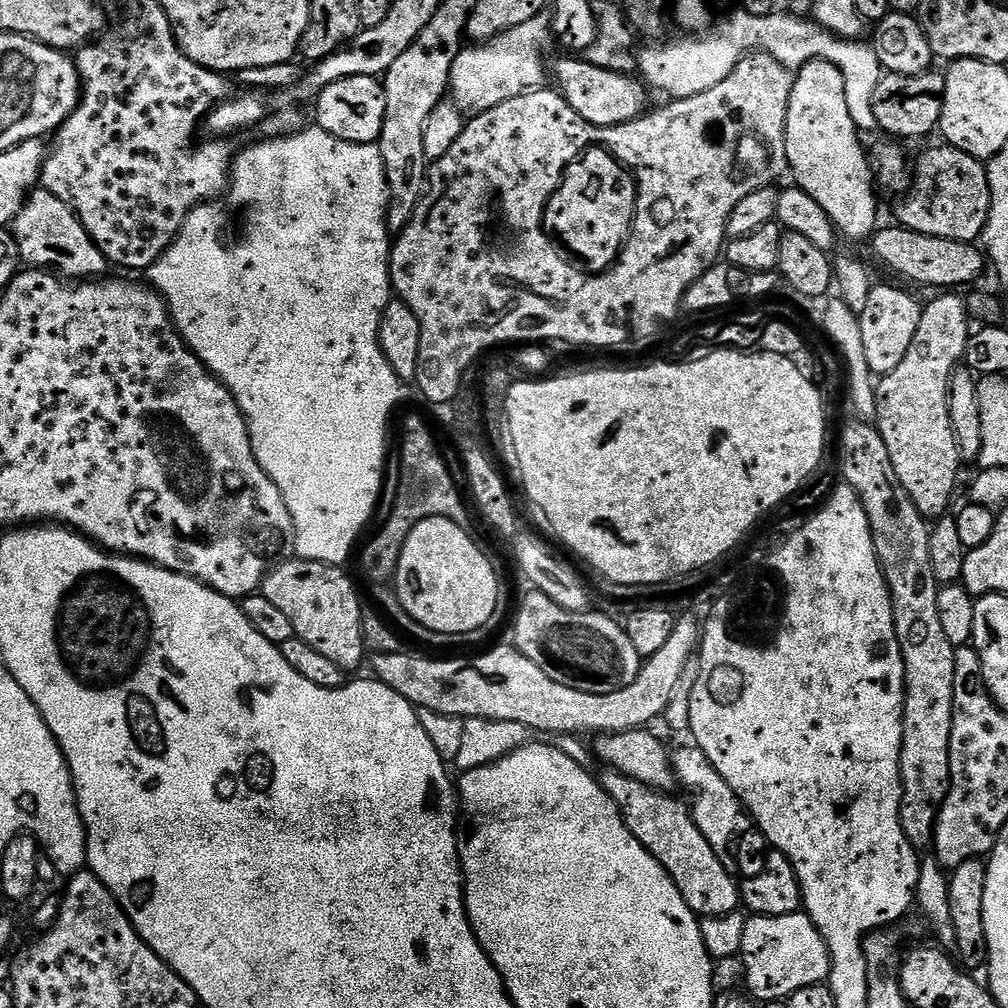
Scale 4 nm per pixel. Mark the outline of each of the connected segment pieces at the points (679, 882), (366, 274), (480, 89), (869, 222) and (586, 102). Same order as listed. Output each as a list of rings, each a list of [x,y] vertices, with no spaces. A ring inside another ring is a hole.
[[[608,766],[603,770],[605,772],[598,776],[600,784],[618,806],[630,834],[634,834],[634,838],[638,838],[638,842],[642,842],[642,846],[662,862],[674,886],[678,886],[678,894],[682,894],[686,906],[690,906],[690,910],[700,918],[725,916],[737,911],[742,904],[737,877],[722,866],[718,854],[714,854],[710,842],[706,842],[702,830],[698,830],[689,805],[679,804],[675,795],[651,788],[617,768]]]
[[[318,126],[301,127],[291,134],[276,134],[272,140],[260,140],[257,144],[252,144],[244,153],[235,157],[232,165],[232,175],[230,177],[230,187],[219,198],[197,204],[195,210],[188,215],[186,222],[182,226],[180,235],[176,238],[176,243],[171,244],[169,248],[160,255],[152,267],[147,269],[146,276],[150,281],[151,287],[155,288],[161,296],[164,297],[164,303],[168,306],[168,313],[172,315],[172,323],[175,324],[177,332],[180,333],[184,343],[207,368],[219,378],[220,383],[224,384],[232,391],[232,397],[238,402],[240,412],[248,422],[248,433],[252,449],[256,455],[256,461],[266,470],[266,474],[278,486],[286,506],[290,510],[292,519],[292,530],[294,533],[294,552],[301,560],[317,560],[323,564],[335,564],[337,566],[347,565],[348,555],[352,552],[352,547],[356,544],[356,539],[360,536],[360,531],[368,524],[368,519],[372,516],[372,511],[376,508],[376,499],[380,496],[380,487],[384,484],[384,439],[388,436],[388,419],[392,416],[392,411],[396,408],[396,403],[400,400],[400,388],[402,381],[398,374],[390,366],[386,354],[380,349],[380,323],[382,314],[386,306],[394,299],[392,291],[392,277],[388,270],[388,261],[390,259],[390,233],[388,231],[388,183],[386,182],[385,164],[382,162],[381,150],[376,144],[355,144],[334,138],[330,133],[323,132]]]
[[[541,14],[535,16],[530,22],[522,22],[520,26],[514,26],[510,30],[506,30],[501,36],[495,36],[492,40],[486,40],[477,43],[476,48],[471,48],[471,46],[465,47],[459,54],[458,58],[454,62],[452,67],[452,82],[450,85],[450,100],[452,98],[453,102],[461,108],[462,111],[468,112],[467,114],[479,114],[490,110],[494,106],[498,106],[502,102],[506,102],[510,98],[518,98],[523,92],[530,92],[533,90],[540,90],[545,87],[544,84],[544,47],[547,46],[548,40],[550,42],[550,20],[547,15]]]
[[[812,60],[795,73],[786,114],[786,154],[790,176],[830,218],[841,237],[871,237],[877,231],[874,170],[870,156],[860,145],[857,117],[846,106],[846,82],[842,70],[828,60]]]
[[[564,54],[564,57],[556,64],[556,84],[564,101],[566,101],[576,113],[586,122],[594,126],[609,128],[636,120],[649,111],[649,89],[643,83],[631,80],[631,75],[623,72],[612,72],[609,68],[594,66],[587,58],[573,58]],[[576,59],[576,60],[571,60]],[[580,59],[580,60],[578,60]],[[648,91],[648,92],[647,92]]]

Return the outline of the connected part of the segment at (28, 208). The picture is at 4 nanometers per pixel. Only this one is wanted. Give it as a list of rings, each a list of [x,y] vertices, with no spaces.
[[[43,186],[29,191],[27,200],[10,225],[10,230],[16,236],[20,258],[25,265],[35,266],[40,270],[49,268],[64,278],[100,278],[107,273],[104,271],[109,271],[108,260],[102,250],[98,250],[80,219],[68,209],[62,198],[50,194]]]

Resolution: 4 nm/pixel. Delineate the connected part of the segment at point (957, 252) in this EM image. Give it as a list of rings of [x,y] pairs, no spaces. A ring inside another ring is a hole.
[[[903,226],[881,227],[871,237],[872,252],[892,272],[897,272],[904,280],[925,284],[936,290],[956,290],[959,284],[972,284],[986,268],[986,256],[975,243],[967,244],[950,238],[934,238],[918,234]],[[976,247],[978,249],[976,249]],[[980,251],[980,252],[979,252]]]

